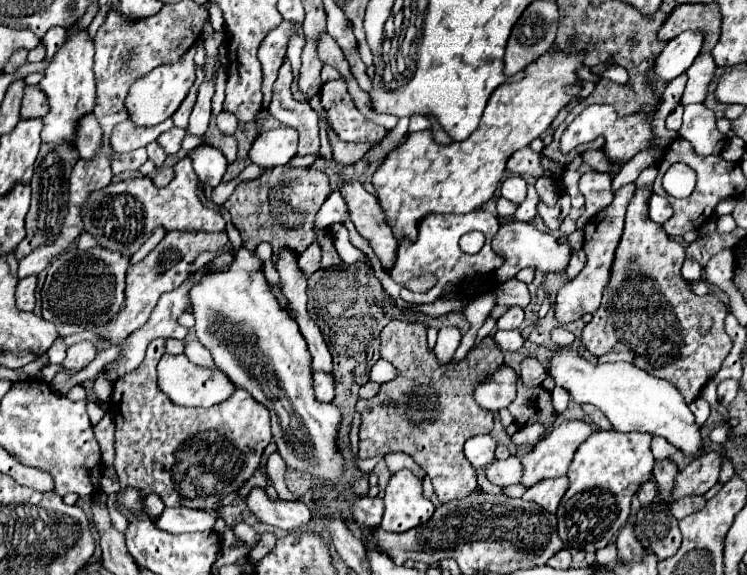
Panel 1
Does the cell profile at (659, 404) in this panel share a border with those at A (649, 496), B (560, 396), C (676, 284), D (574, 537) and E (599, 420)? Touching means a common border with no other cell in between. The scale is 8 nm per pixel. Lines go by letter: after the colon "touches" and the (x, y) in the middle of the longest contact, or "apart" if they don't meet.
A: apart
B: touches (565, 390)
C: touches (662, 379)
D: touches (633, 431)
E: touches (602, 411)

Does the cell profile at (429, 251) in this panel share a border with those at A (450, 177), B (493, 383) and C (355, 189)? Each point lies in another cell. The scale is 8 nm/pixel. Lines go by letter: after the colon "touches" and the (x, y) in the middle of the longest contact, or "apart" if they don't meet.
A: touches (436, 212)
B: apart
C: touches (396, 255)

